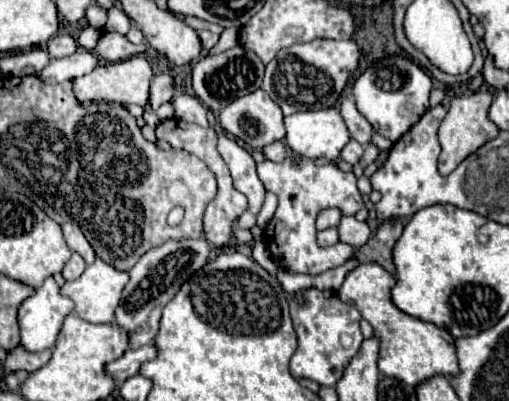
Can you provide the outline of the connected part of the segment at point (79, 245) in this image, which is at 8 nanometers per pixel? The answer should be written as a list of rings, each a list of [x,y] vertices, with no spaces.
[[[62,224],[62,232],[64,232],[64,240],[68,244],[68,248],[76,254],[80,254],[84,258],[86,264],[92,264],[94,262],[94,250],[92,246],[88,244],[88,240],[84,238],[84,234],[80,232],[78,224]]]

